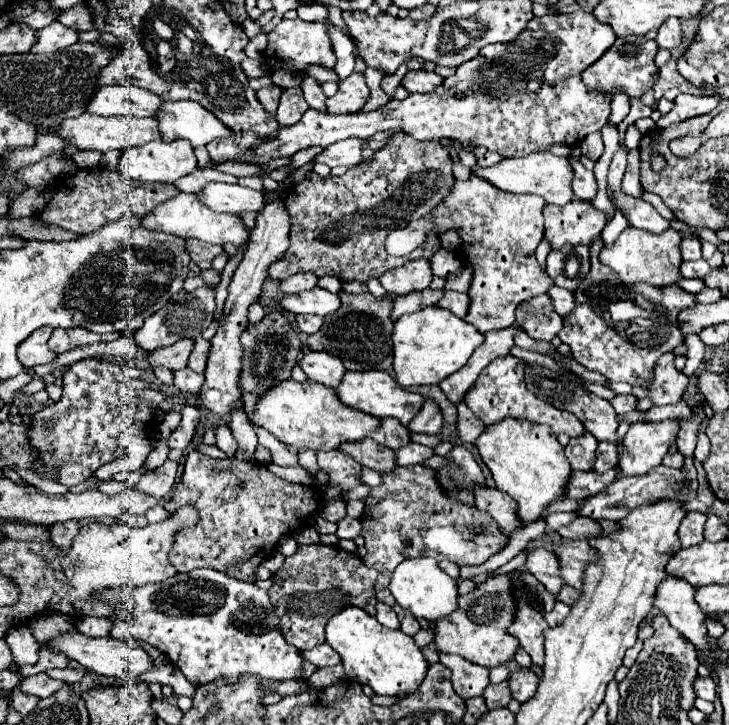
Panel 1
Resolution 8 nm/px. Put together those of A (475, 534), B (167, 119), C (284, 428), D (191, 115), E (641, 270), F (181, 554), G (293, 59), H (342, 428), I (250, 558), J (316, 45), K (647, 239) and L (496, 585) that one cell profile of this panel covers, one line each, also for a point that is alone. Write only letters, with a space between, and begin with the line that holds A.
A
B D
C H
E K
F I
G J
L

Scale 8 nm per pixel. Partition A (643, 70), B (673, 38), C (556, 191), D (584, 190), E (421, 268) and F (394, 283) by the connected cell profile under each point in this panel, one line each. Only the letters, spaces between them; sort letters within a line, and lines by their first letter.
A
B
C
D
E F

